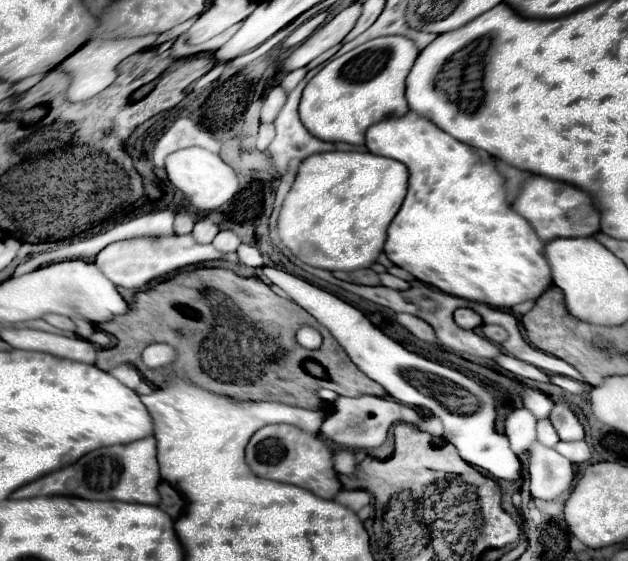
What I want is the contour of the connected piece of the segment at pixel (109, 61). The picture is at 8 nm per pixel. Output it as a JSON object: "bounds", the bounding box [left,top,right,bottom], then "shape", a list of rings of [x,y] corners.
{"bounds":[62,34,156,102],"shape":[[[150,34],[150,36],[140,36],[140,38],[130,38],[130,40],[100,40],[100,42],[88,42],[88,44],[84,44],[80,50],[76,50],[72,56],[68,56],[64,62],[62,62],[62,70],[70,76],[70,88],[68,88],[68,92],[66,92],[66,98],[70,100],[70,102],[82,102],[82,100],[88,100],[88,98],[92,98],[92,96],[96,96],[98,92],[102,92],[104,88],[108,88],[112,82],[114,82],[114,78],[118,76],[118,72],[116,72],[116,66],[124,60],[124,58],[128,58],[128,56],[132,56],[132,54],[136,54],[136,52],[140,52],[140,50],[146,50],[146,48],[152,48],[154,46],[154,42],[156,42],[156,34]]]}

